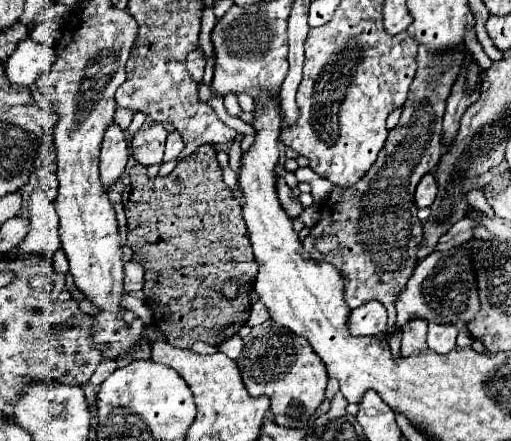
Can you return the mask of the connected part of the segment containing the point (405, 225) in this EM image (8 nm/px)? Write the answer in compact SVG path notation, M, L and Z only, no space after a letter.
M419 47L417 73L415 73L415 79L409 87L409 97L403 103L403 113L401 113L397 127L393 127L389 131L387 143L383 145L379 159L373 163L371 171L367 171L367 175L363 175L363 179L359 179L359 183L355 183L355 187L333 187L331 189L329 197L319 205L319 209L321 209L319 221L315 223L315 227L311 227L309 235L303 239L303 249L311 255L311 253L315 253L313 239L317 235L333 233L339 237L337 251L325 255L325 261L335 265L335 269L339 269L343 275L345 303L349 307L359 307L359 305L373 301L373 299L381 301L389 313L387 329L391 329L395 325L395 299L399 297L399 293L407 285L407 281L413 275L415 265L417 265L415 253L417 253L417 245L423 241L423 223L417 219L417 205L415 205L413 193L415 193L415 187L421 181L421 177L425 173L429 173L439 163L439 157L443 153L443 149L441 149L441 119L443 119L443 111L445 111L445 101L449 97L451 85L457 79L461 63L463 63L463 49L459 49L457 53L435 55L435 53L427 51L425 47Z

